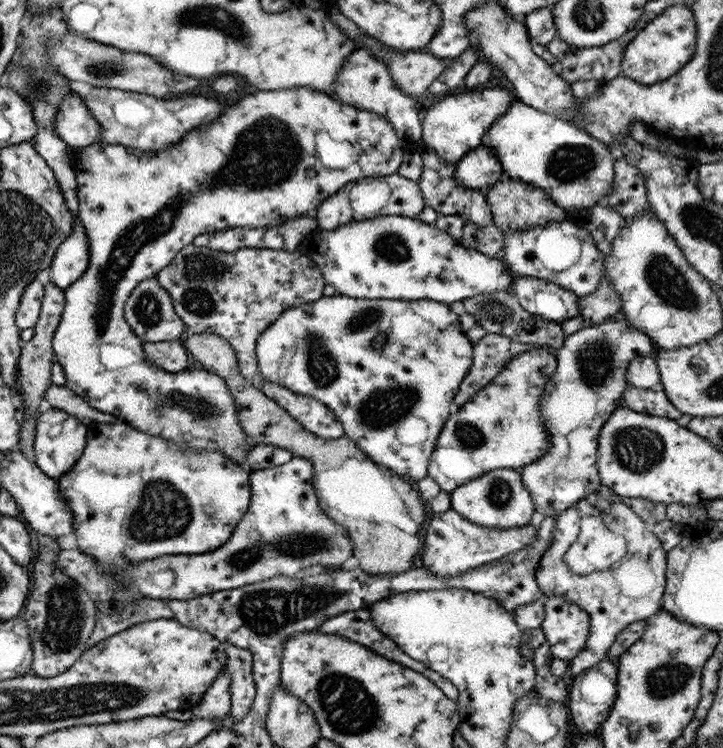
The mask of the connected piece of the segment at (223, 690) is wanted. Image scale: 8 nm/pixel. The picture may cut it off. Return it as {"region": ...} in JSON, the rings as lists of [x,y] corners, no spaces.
{"region":[[[221,664],[219,674],[203,696],[197,706],[193,706],[194,719],[215,719],[221,721],[230,714],[229,674]]]}

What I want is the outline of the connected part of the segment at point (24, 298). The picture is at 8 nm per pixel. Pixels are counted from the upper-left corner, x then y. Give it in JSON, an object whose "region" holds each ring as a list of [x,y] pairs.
{"region":[[[39,280],[26,282],[14,314],[14,326],[19,330],[35,326],[40,313],[40,304],[44,295],[44,286]]]}

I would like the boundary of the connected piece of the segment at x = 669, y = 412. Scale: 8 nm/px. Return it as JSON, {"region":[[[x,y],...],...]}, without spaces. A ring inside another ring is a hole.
{"region":[[[631,388],[624,390],[618,402],[639,414],[677,420],[682,414],[667,400],[663,390]]]}

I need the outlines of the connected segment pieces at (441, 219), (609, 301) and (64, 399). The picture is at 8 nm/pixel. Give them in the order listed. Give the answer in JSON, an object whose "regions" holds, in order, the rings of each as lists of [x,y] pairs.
{"regions":[[[[439,215],[433,226],[453,238],[455,244],[481,252],[487,258],[503,261],[503,233],[493,224],[479,227],[455,215]]],[[[603,277],[599,279],[597,288],[592,293],[578,297],[577,302],[578,315],[585,325],[612,320],[613,314],[622,310],[621,297]]],[[[50,384],[44,394],[49,406],[62,410],[65,414],[74,416],[79,422],[90,427],[92,424],[113,424],[117,419],[110,414],[99,412],[83,402],[72,390],[65,386]]]]}

